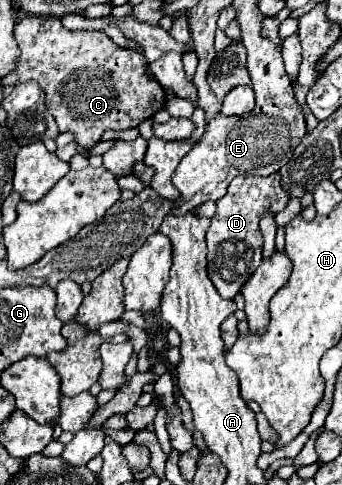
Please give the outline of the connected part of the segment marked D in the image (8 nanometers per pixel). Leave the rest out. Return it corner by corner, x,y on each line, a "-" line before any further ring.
279,173
269,177
239,175
231,181
227,195
217,199
217,211
207,231
209,247
209,277
223,299
233,299
241,285
251,277
253,269
263,261
263,235
259,231
259,219
265,211
279,213
289,201
289,193
279,183

